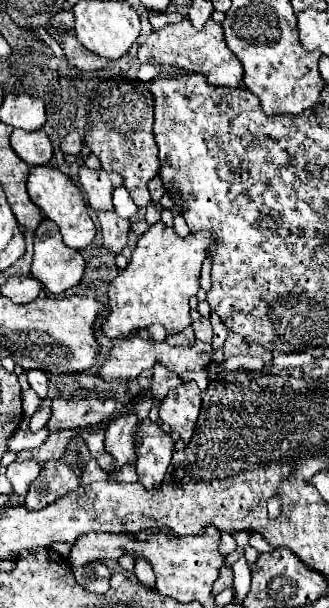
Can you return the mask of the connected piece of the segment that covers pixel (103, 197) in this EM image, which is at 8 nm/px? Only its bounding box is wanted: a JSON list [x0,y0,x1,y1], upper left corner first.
[79,166,123,210]

